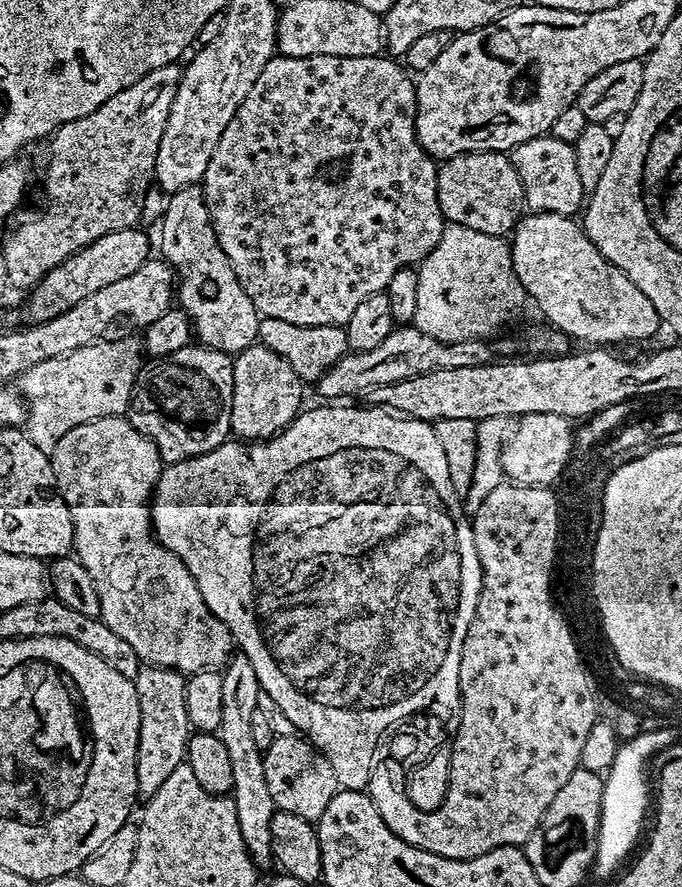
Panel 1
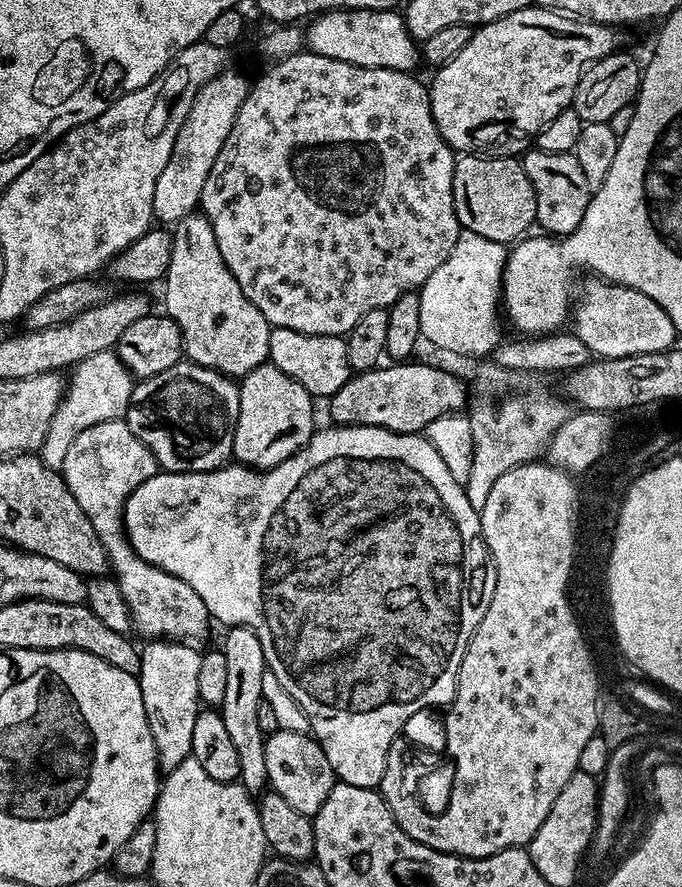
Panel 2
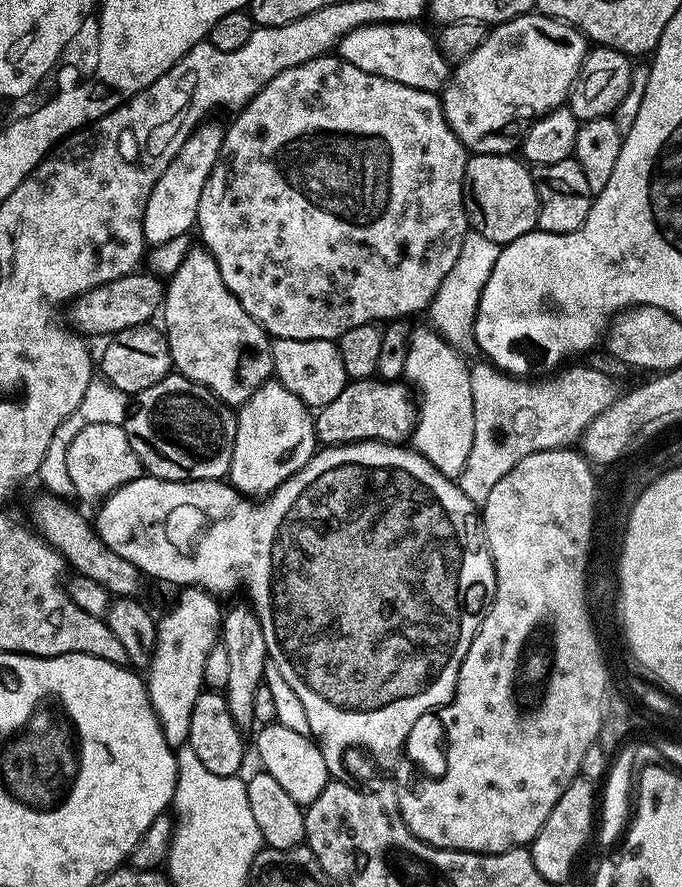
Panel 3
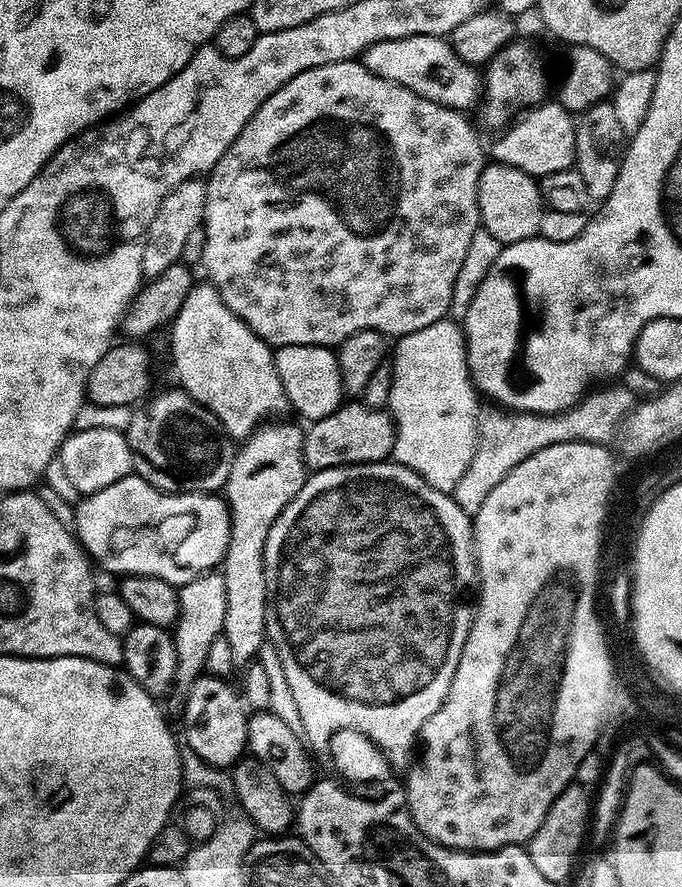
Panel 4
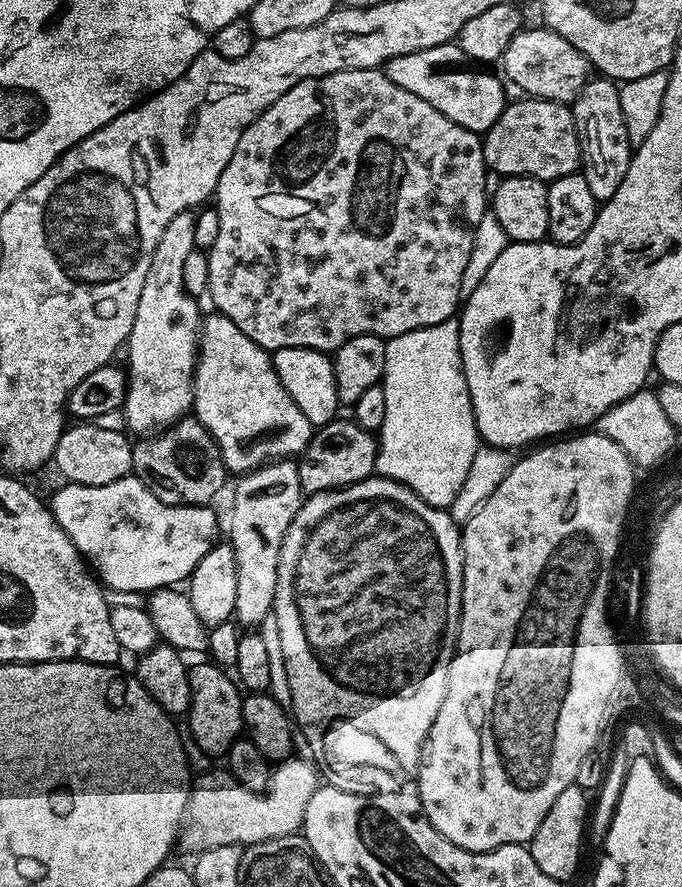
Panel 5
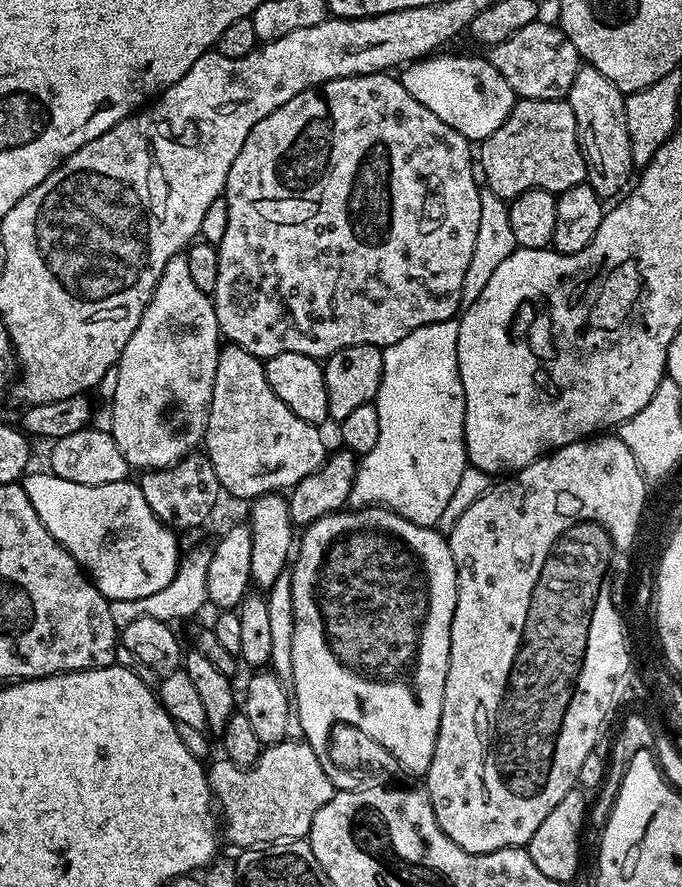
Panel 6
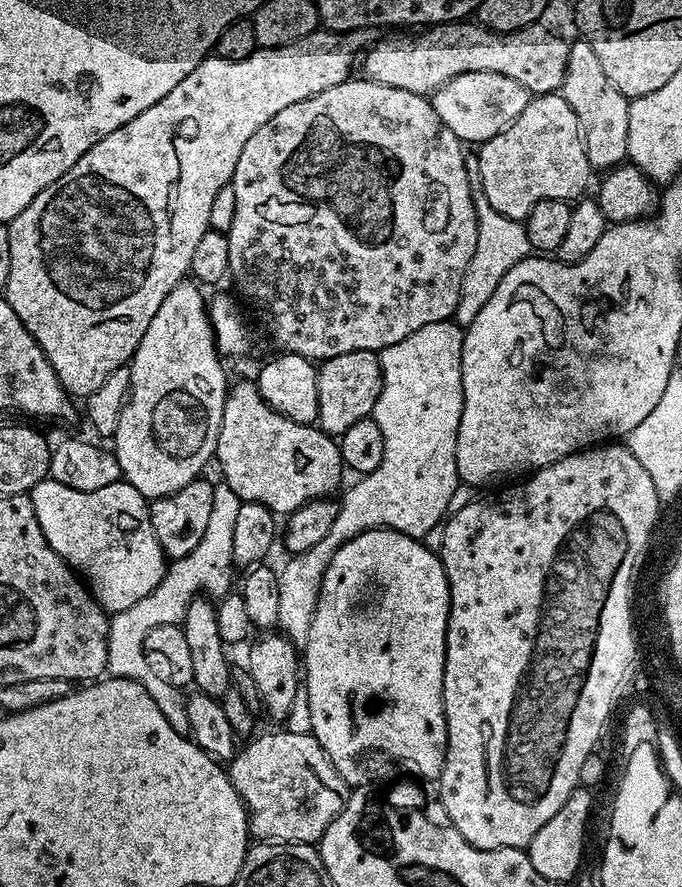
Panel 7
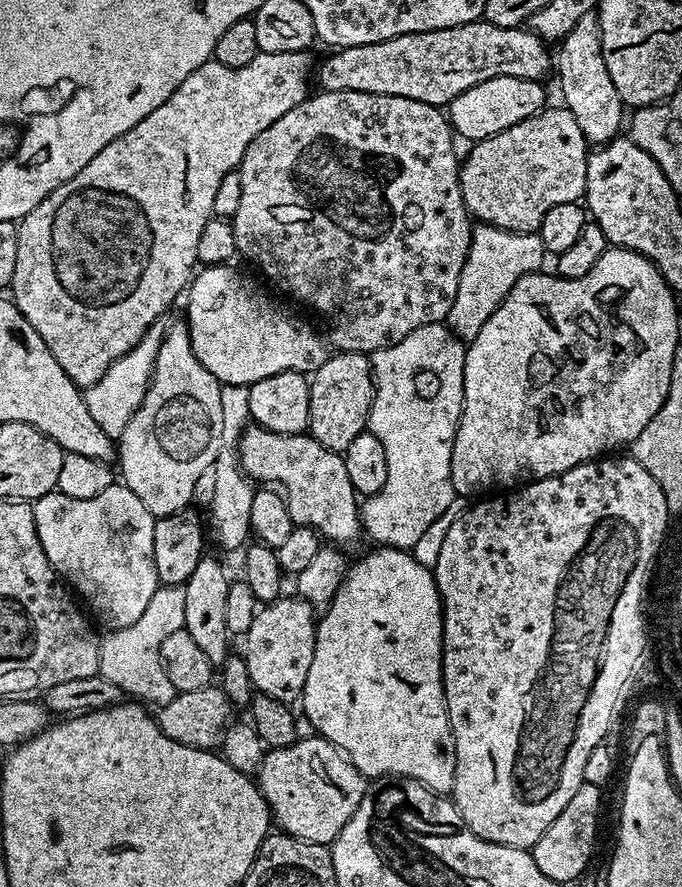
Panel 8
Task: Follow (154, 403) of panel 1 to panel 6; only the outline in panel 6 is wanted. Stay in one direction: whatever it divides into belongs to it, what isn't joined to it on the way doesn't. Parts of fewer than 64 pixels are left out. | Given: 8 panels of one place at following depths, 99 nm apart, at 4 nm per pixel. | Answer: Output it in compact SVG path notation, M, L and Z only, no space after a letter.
M204 454L186 456L169 468L148 470L141 476L144 477L139 477L138 483L142 490L142 498L146 498L155 516L173 530L196 528L199 524L206 523L211 518L220 496L222 497L218 474L214 474L214 466Z

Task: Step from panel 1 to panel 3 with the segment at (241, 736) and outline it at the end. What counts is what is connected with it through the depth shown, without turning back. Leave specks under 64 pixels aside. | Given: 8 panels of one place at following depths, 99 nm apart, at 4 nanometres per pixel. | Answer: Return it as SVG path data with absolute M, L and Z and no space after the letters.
M241 602L222 616L220 640L226 646L226 659L230 671L226 686L222 689L226 702L230 706L230 715L241 730L248 730L254 724L254 693L264 683L264 667L270 663L266 650L266 637L262 635L262 622L258 622L256 611L251 604Z

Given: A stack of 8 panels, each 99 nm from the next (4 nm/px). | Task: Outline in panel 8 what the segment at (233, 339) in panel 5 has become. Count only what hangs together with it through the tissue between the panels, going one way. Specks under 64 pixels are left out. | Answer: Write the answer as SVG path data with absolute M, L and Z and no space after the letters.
M249 426L238 445L238 459L241 472L249 480L278 486L288 503L293 525L312 528L336 546L345 546L362 536L358 493L350 486L344 457L334 450L326 450L311 434L291 436Z

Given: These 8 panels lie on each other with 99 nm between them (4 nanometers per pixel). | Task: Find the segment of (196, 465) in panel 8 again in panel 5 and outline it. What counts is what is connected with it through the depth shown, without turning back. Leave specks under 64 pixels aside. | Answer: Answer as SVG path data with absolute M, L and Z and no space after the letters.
M186 211L174 217L170 226L162 230L158 250L154 250L150 270L146 270L146 282L142 282L138 314L128 335L128 393L122 417L127 431L137 432L135 435L140 438L169 428L192 412L192 379L196 373L202 311L196 305L199 303L184 290L184 267L186 257L197 251L195 221L195 215Z

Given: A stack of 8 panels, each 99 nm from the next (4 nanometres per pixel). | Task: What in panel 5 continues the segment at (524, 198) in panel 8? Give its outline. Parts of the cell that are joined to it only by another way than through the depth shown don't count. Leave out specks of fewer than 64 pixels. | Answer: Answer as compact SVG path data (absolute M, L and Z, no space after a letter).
M519 99L505 106L498 122L494 122L494 126L490 126L490 130L483 133L485 165L491 171L493 168L500 178L533 176L539 180L551 182L563 176L573 175L580 168L580 139L574 126L571 107L553 100Z

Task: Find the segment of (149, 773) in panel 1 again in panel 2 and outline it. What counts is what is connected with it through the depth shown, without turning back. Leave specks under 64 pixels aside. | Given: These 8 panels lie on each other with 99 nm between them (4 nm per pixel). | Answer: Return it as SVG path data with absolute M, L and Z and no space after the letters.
M159 638L145 643L140 648L140 689L142 690L142 706L146 706L146 722L150 726L150 734L154 738L156 760L160 763L161 773L167 774L179 766L187 756L192 754L194 742L194 722L202 711L200 695L198 694L198 666L201 653L195 652L188 642L165 642Z

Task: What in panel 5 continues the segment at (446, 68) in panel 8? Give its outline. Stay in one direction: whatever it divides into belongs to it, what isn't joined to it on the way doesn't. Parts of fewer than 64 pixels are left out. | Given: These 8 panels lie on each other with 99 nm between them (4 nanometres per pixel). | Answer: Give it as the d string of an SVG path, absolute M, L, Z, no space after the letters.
M525 26L518 34L514 34L514 38L510 38L510 46L506 46L502 61L503 75L506 80L508 75L507 83L517 84L525 97L553 100L571 106L578 94L582 94L594 69L582 53L574 50L574 46L562 38L562 34L546 26L539 27Z

